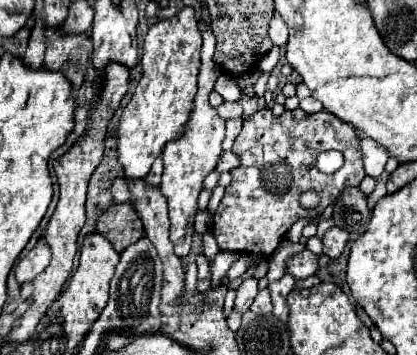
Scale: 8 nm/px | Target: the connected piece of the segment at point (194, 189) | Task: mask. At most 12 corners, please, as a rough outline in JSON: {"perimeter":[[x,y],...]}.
{"perimeter":[[207,26],[193,112],[163,148],[161,192],[177,256],[191,250],[197,196],[225,120],[209,104],[218,79]]}

